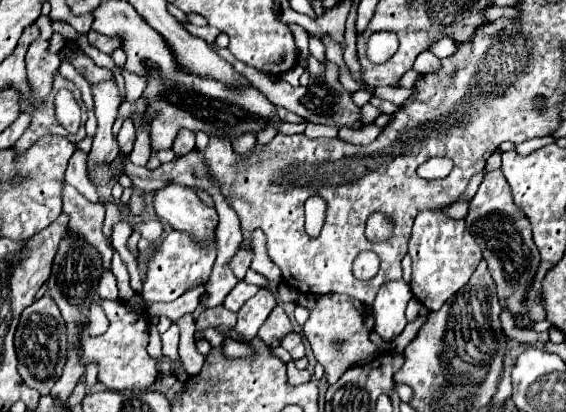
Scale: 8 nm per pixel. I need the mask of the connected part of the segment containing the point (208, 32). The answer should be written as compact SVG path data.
M188 24L186 26L194 36L198 36L198 38L202 38L202 40L206 40L208 44L212 44L214 40L216 40L216 36L220 34L220 30L218 28L214 28L214 26L204 26L204 28L198 28L198 26L192 26L192 24Z

